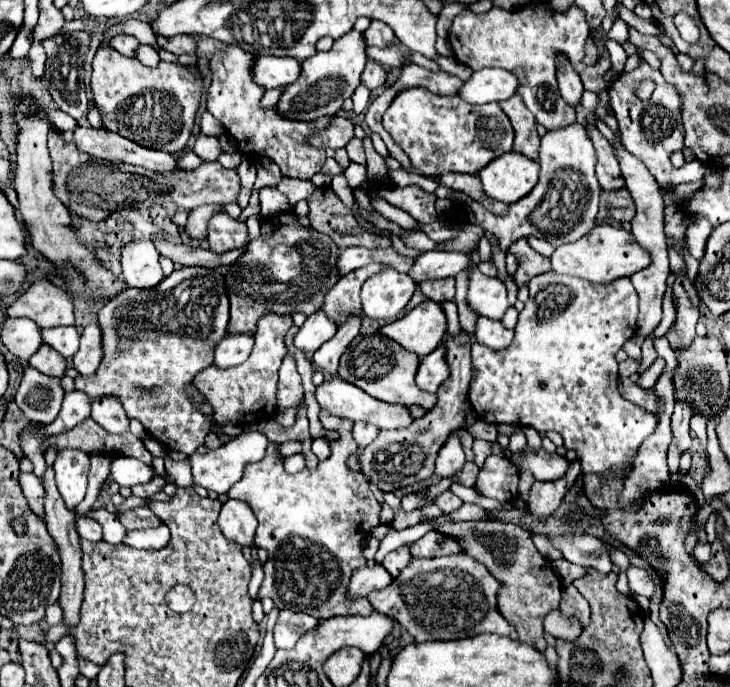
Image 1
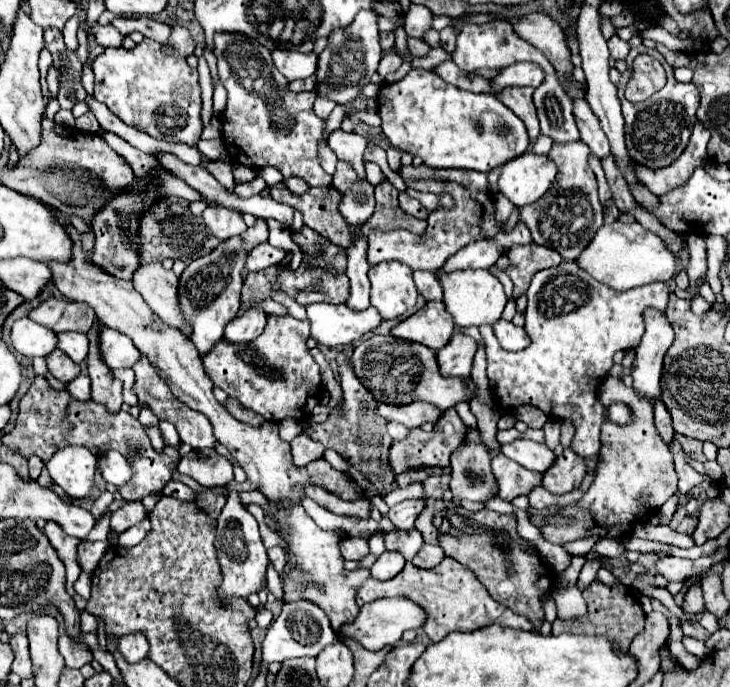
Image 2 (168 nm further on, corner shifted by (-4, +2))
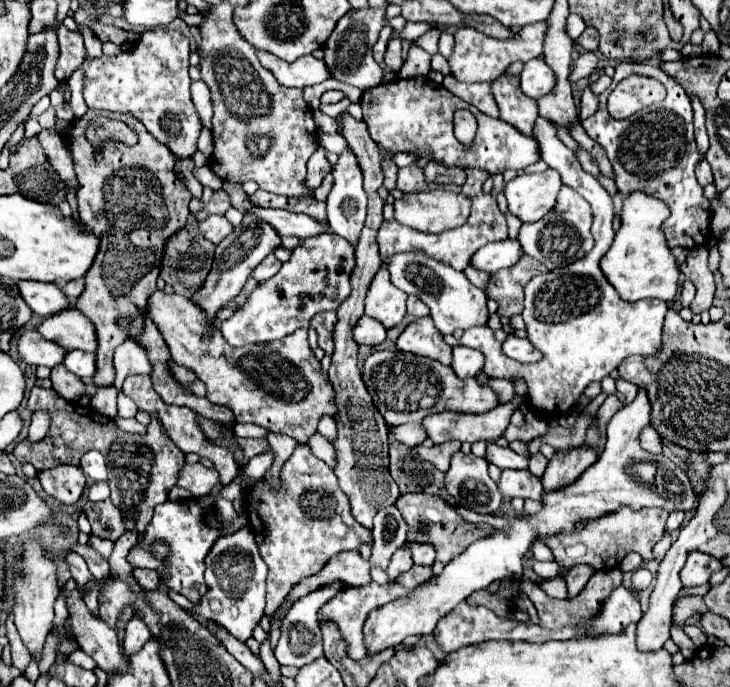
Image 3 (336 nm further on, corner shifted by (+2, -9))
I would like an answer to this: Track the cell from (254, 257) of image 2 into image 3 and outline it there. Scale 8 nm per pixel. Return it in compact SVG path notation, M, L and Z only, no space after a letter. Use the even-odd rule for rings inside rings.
M268 255L262 263L260 263L260 267L256 267L254 271L252 271L252 279L256 279L256 281L266 281L266 279L270 279L272 275L276 275L276 271L282 267L282 263L274 257L274 255Z

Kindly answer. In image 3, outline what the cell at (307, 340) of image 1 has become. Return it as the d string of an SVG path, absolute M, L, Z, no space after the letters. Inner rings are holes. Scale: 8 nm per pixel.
M364 315L354 327L354 339L358 345L380 345L386 339L386 327L380 321Z

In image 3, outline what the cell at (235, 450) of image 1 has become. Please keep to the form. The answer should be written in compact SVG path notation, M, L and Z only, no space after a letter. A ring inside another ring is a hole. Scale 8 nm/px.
M184 463L178 475L178 487L190 491L194 497L208 495L218 481L216 469L208 469L202 463Z

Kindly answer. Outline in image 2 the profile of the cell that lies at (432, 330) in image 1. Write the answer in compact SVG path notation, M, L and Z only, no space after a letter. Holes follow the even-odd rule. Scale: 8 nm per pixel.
M426 302L424 308L392 328L392 336L420 342L434 352L448 344L452 332L454 320L450 320L450 314L442 302Z

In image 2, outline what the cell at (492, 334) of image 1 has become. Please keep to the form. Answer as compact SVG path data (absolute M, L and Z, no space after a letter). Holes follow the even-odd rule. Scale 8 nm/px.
M504 318L494 322L492 328L494 328L494 336L498 338L500 346L506 350L524 350L530 344L530 338L524 332L524 328L518 328Z

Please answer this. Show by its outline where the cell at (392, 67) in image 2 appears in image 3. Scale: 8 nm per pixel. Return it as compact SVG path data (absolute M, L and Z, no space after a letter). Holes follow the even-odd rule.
M390 39L388 43L388 49L386 49L386 55L384 55L384 63L390 71L398 73L400 67L402 67L402 57L400 57L400 39Z

